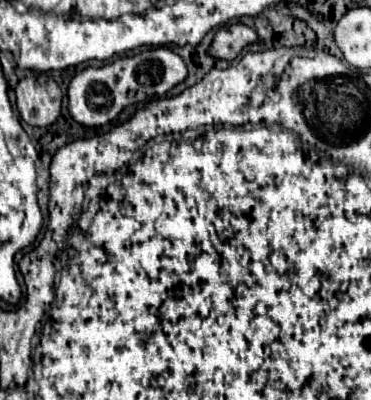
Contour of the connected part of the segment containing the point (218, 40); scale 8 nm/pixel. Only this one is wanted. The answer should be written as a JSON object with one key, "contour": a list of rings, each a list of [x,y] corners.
{"contour":[[[233,23],[227,27],[221,27],[209,47],[209,55],[213,59],[225,59],[225,61],[233,61],[245,45],[257,41],[257,33],[243,25],[243,23]]]}

